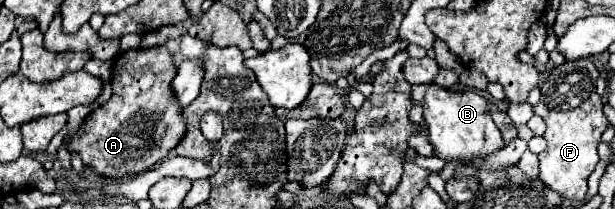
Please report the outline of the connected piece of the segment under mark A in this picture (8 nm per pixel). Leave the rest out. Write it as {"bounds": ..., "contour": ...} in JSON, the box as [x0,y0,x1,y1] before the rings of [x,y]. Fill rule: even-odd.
{"bounds":[69,46,183,178],"contour":[[[165,46],[147,50],[129,50],[113,58],[113,96],[107,104],[93,110],[81,130],[69,138],[69,150],[79,152],[81,160],[91,160],[99,174],[123,178],[151,170],[157,162],[183,140],[183,108],[171,94],[171,82],[177,74],[173,56]]]}

